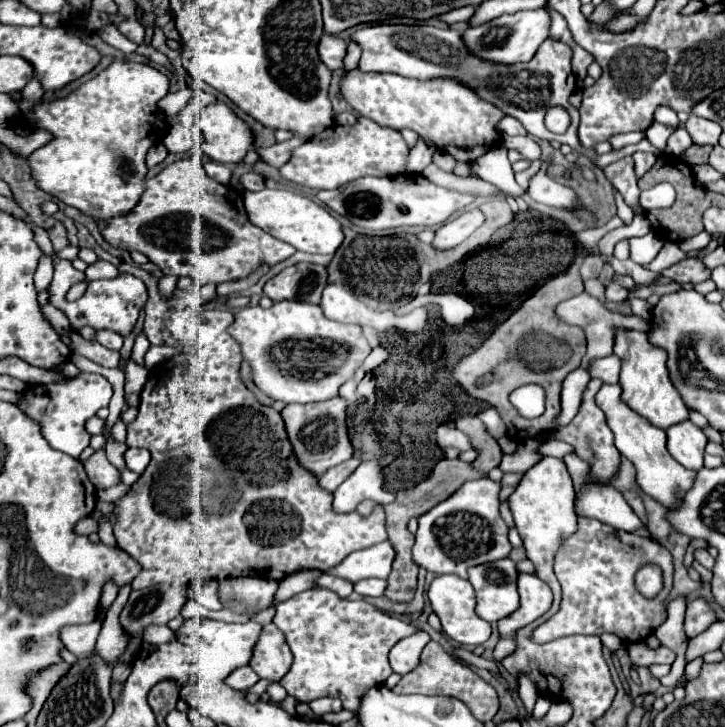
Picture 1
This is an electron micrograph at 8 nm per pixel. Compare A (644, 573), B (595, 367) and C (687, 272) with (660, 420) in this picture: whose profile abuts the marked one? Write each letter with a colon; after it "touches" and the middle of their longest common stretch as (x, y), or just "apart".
A: apart
B: touches (619, 366)
C: apart

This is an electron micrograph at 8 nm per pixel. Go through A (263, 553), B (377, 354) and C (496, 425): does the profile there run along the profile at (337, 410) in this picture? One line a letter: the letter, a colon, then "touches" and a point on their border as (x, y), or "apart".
A: touches (291, 448)
B: apart
C: apart

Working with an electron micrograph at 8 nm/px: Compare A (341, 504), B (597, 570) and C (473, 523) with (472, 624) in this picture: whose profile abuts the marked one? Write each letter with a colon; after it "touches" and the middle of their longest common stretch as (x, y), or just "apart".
A: apart
B: apart
C: touches (452, 574)

